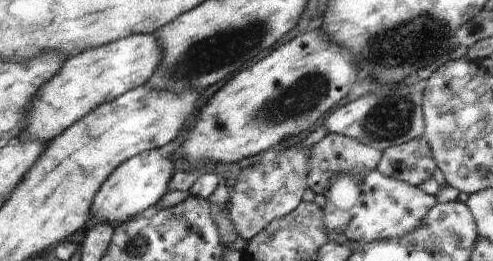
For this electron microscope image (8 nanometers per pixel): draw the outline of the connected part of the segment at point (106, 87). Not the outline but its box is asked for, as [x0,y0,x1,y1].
[19,34,162,145]

